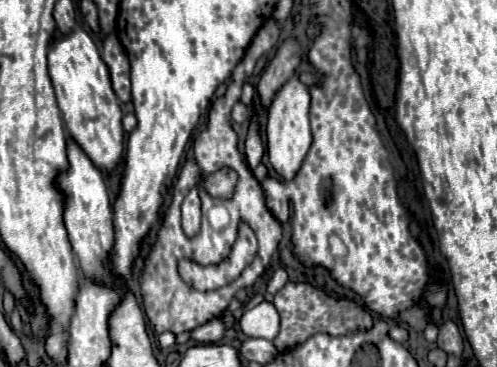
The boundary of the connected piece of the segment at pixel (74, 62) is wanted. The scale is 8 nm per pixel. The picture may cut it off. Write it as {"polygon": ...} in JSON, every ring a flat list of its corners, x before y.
{"polygon":[[75,28,69,36,59,36,49,52,49,76,55,88,59,110,63,112,65,128,89,160,107,176,117,168,123,158,125,130,121,126,123,112,111,88,111,78,105,62,101,60,91,36]]}

